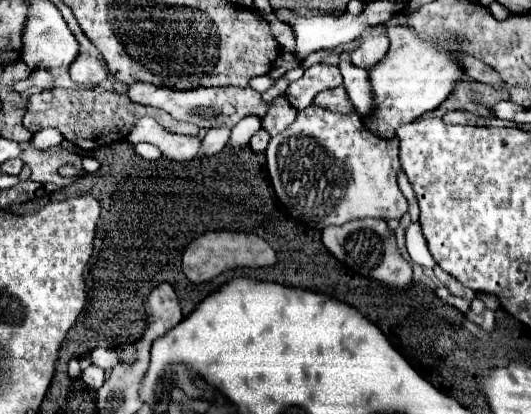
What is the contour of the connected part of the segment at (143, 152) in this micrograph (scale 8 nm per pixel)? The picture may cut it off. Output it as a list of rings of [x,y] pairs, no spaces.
[[[136,143],[134,145],[134,151],[140,157],[144,157],[144,159],[158,159],[160,157],[160,151],[154,145],[150,145],[150,143]]]

